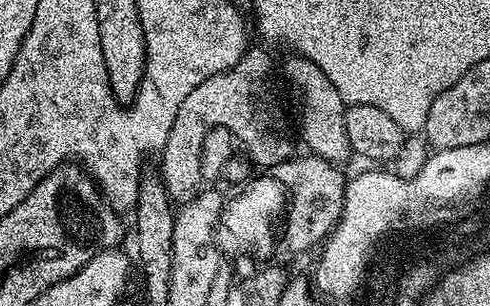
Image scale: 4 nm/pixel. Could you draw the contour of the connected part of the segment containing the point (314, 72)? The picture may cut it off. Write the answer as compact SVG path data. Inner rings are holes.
M302 56L291 58L285 66L285 74L289 82L291 102L297 116L295 126L298 137L301 142L302 140L305 142L312 155L341 164L353 152L345 129L346 99L340 96L329 78L308 58Z

